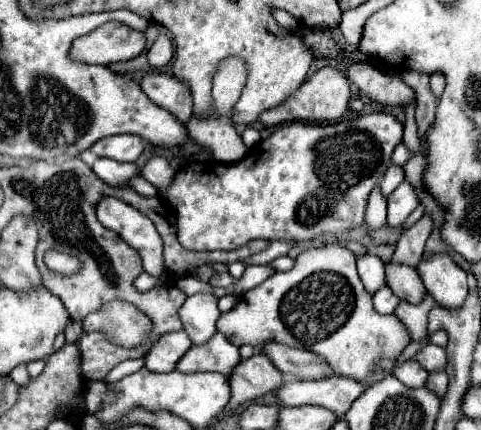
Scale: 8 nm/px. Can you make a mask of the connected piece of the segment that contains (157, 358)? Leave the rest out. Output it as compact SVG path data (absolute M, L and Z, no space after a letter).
M175 331L169 335L163 335L149 351L149 355L145 357L145 367L149 371L157 371L157 373L167 373L173 371L175 365L179 363L179 359L191 349L191 339L185 331Z

